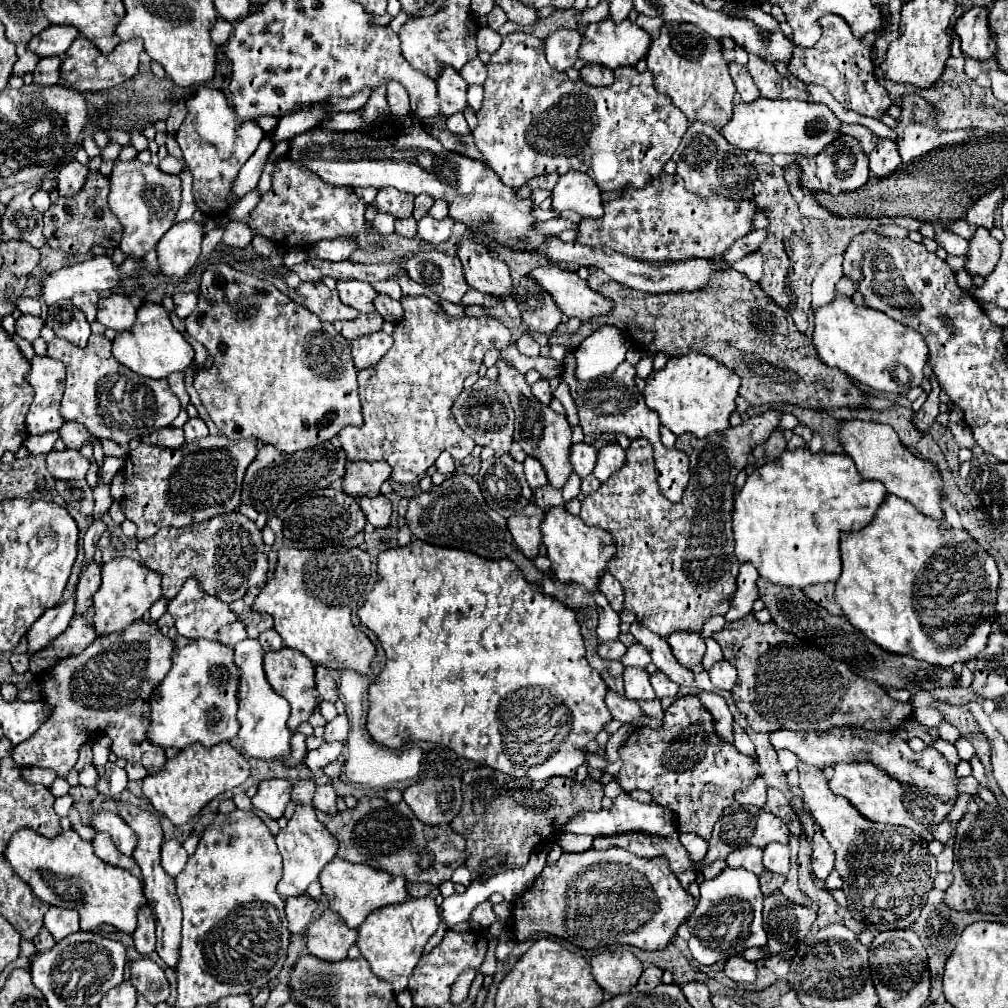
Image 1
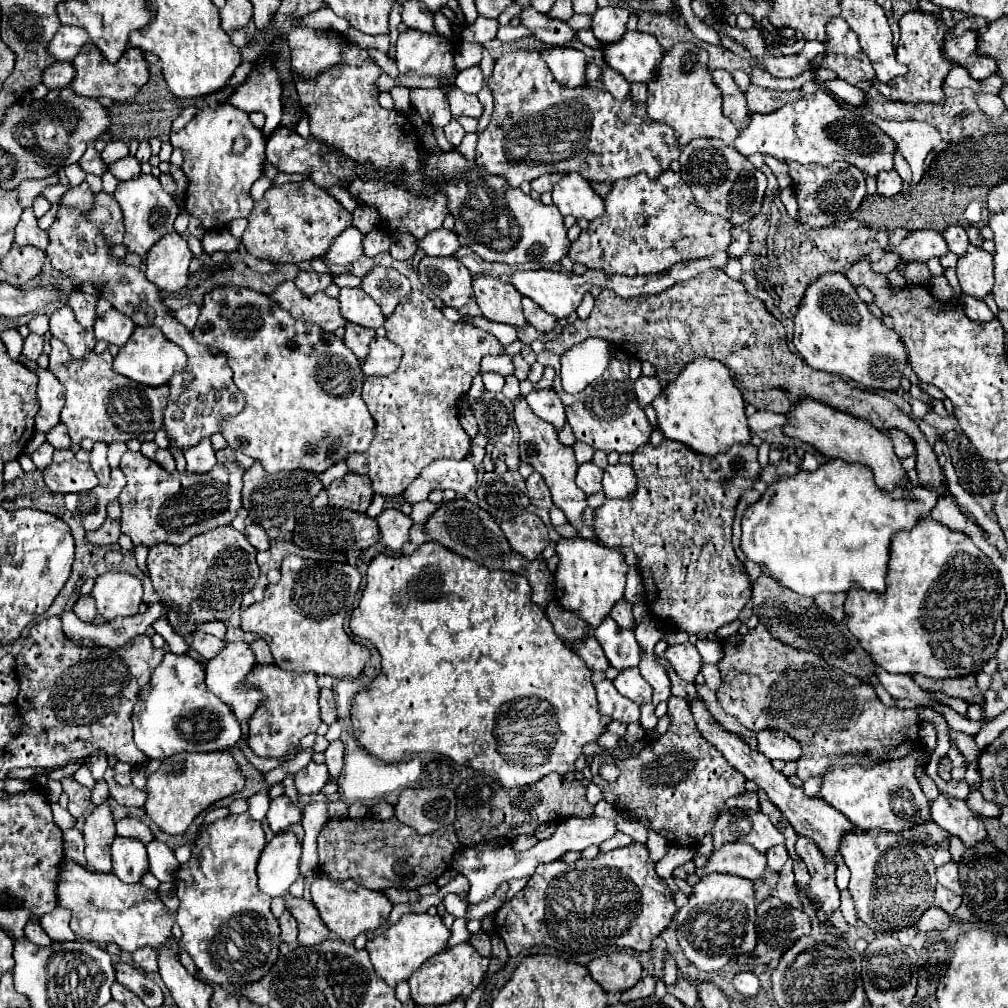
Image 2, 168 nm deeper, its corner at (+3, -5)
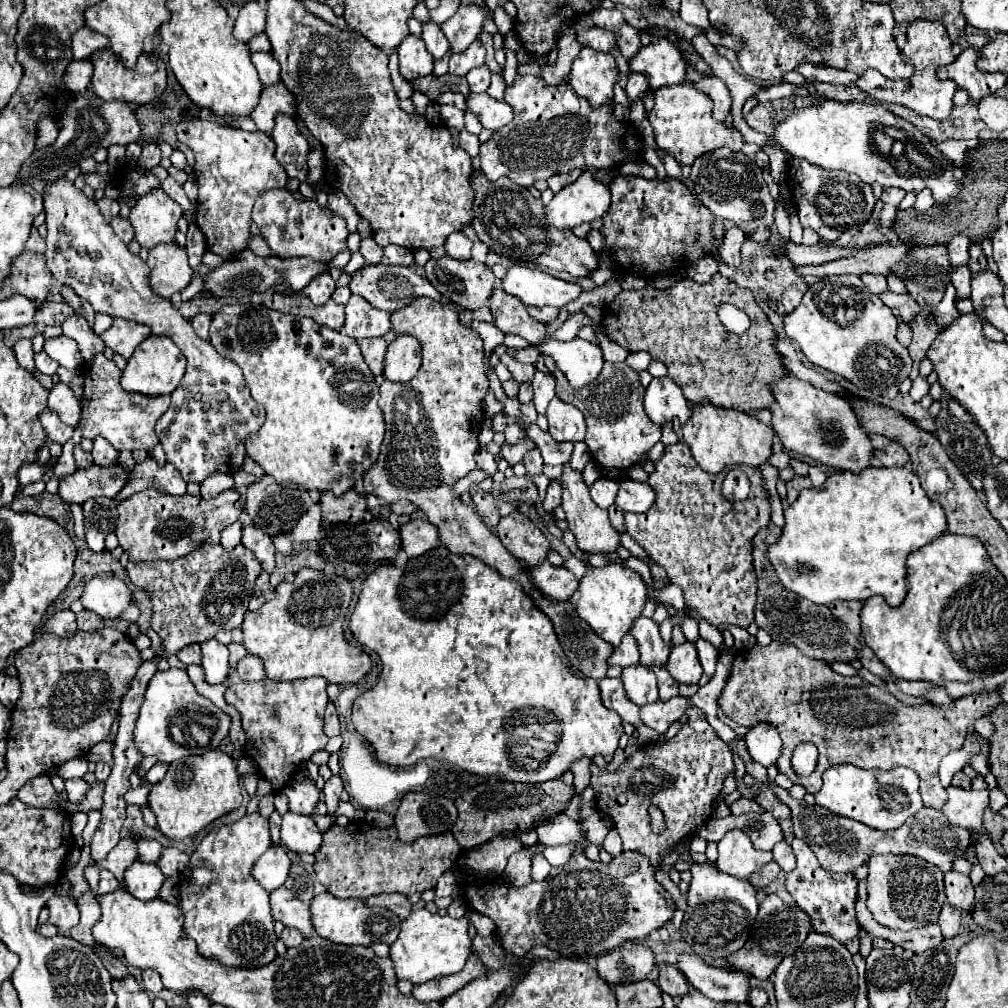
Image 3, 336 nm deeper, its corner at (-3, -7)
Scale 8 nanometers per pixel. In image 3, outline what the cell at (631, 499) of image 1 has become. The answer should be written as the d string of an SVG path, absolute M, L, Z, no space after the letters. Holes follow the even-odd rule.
M685 443L665 447L665 455L655 461L655 471L649 475L649 485L657 493L657 501L647 513L625 513L627 533L655 559L669 575L669 581L679 585L685 593L687 607L695 609L699 617L707 619L711 625L737 625L747 629L753 623L753 607L757 599L757 577L753 571L753 537L769 525L769 501L761 487L761 471L755 467L741 465L751 483L751 493L741 503L731 503L721 493L721 483L725 473L709 475L693 459Z

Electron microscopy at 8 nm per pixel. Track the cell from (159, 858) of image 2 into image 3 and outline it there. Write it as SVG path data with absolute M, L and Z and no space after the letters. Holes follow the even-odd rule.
M131 835L137 841L137 861L143 863L155 863L161 857L161 843L159 841L151 841L143 835Z

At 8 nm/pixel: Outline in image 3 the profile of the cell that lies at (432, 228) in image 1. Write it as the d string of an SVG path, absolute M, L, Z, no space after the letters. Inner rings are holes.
M461 231L451 233L445 241L447 255L453 257L453 259L469 259L471 257L471 247L473 247L473 241L467 239Z

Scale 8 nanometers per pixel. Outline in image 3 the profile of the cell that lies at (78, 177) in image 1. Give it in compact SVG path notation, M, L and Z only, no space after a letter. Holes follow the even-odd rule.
M103 197L97 205L99 205L101 215L105 217L105 221L107 221L107 223L109 223L113 217L117 217L117 215L119 215L119 203L117 203L117 201L113 201L113 199Z

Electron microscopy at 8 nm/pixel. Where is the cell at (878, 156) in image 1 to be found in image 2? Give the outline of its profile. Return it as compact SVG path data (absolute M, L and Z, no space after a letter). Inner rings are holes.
M881 171L877 175L877 193L891 197L897 195L901 191L901 177L897 175L897 171Z

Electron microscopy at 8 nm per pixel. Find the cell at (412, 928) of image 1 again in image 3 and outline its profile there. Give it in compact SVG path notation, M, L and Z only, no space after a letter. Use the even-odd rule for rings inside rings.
M427 909L413 911L409 919L401 923L401 933L397 941L391 945L391 959L395 965L395 973L399 979L407 979L413 985L453 975L463 969L467 955L471 955L471 937L467 935L467 919L453 919L449 915L441 917L437 913L429 913Z

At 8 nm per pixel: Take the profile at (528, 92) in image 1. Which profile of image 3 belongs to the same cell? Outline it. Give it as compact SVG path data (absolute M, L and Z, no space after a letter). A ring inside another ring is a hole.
M537 77L515 79L515 83L505 89L505 101L513 107L515 121L509 123L503 131L493 133L493 137L487 143L481 143L479 149L481 171L491 181L507 177L521 187L529 187L537 179L549 179L551 175L567 173L575 167L609 169L627 161L629 157L641 157L643 147L641 141L635 139L633 125L619 123L613 117L613 107L609 105L593 109L587 99L577 97L571 85L549 87L543 79ZM517 121L527 125L527 135L517 131ZM509 131L515 137L509 137ZM629 141L631 145L627 145Z

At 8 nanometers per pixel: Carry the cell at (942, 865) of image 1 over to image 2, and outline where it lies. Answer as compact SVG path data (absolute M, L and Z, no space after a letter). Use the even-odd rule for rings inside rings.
M949 861L949 863L943 865L943 867L937 867L937 881L939 881L943 887L951 889L953 893L961 895L961 885L959 885L959 877L957 877L957 865L955 865L955 861Z

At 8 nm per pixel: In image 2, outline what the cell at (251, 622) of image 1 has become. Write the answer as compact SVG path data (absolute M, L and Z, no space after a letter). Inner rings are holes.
M229 627L227 629L227 635L225 635L225 641L229 643L229 641L247 641L247 643L251 643L253 639L257 639L259 635L253 635L253 633L247 633L247 631L243 631L241 627Z

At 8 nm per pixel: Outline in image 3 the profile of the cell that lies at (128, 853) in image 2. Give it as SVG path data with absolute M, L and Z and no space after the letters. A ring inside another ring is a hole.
M135 861L131 869L127 869L125 873L127 891L141 901L153 901L159 895L163 881L165 881L165 875L159 871L155 863Z

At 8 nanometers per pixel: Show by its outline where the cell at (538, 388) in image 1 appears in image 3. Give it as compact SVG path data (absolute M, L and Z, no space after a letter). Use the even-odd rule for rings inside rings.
M553 397L545 415L549 419L549 435L555 441L585 441L585 417L577 407Z

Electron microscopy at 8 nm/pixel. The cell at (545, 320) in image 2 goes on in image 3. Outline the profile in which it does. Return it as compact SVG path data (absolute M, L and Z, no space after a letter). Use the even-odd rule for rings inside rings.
M529 307L529 315L535 319L535 321L543 321L543 323L551 323L557 319L557 309L551 309L551 307Z

